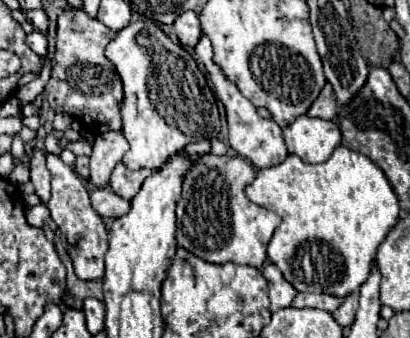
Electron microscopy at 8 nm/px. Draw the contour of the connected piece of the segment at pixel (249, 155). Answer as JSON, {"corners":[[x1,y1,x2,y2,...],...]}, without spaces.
{"corners":[[203,35,199,39,199,43,195,45,194,52,197,60,201,61,209,73,209,79,213,83,213,91,215,95,219,97,219,101,225,105,225,111,227,111,227,123,229,123,229,145,245,159,249,159,257,169,263,169,263,167,269,167,269,165,279,165,287,155,287,145,285,145,285,139,283,139,283,131,281,127,271,121,271,119,263,119,257,115,257,109,255,105,237,89,235,83,231,83,225,73,221,71,221,67,213,61,213,47,211,47,211,41,207,35]]}

